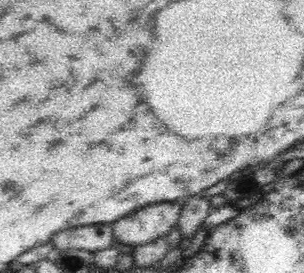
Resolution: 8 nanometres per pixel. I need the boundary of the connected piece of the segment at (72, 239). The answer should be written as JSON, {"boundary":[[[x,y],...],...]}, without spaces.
{"boundary":[[[96,223],[96,225],[82,225],[72,227],[56,233],[51,242],[57,252],[69,249],[85,249],[95,252],[118,245],[112,223]]]}

